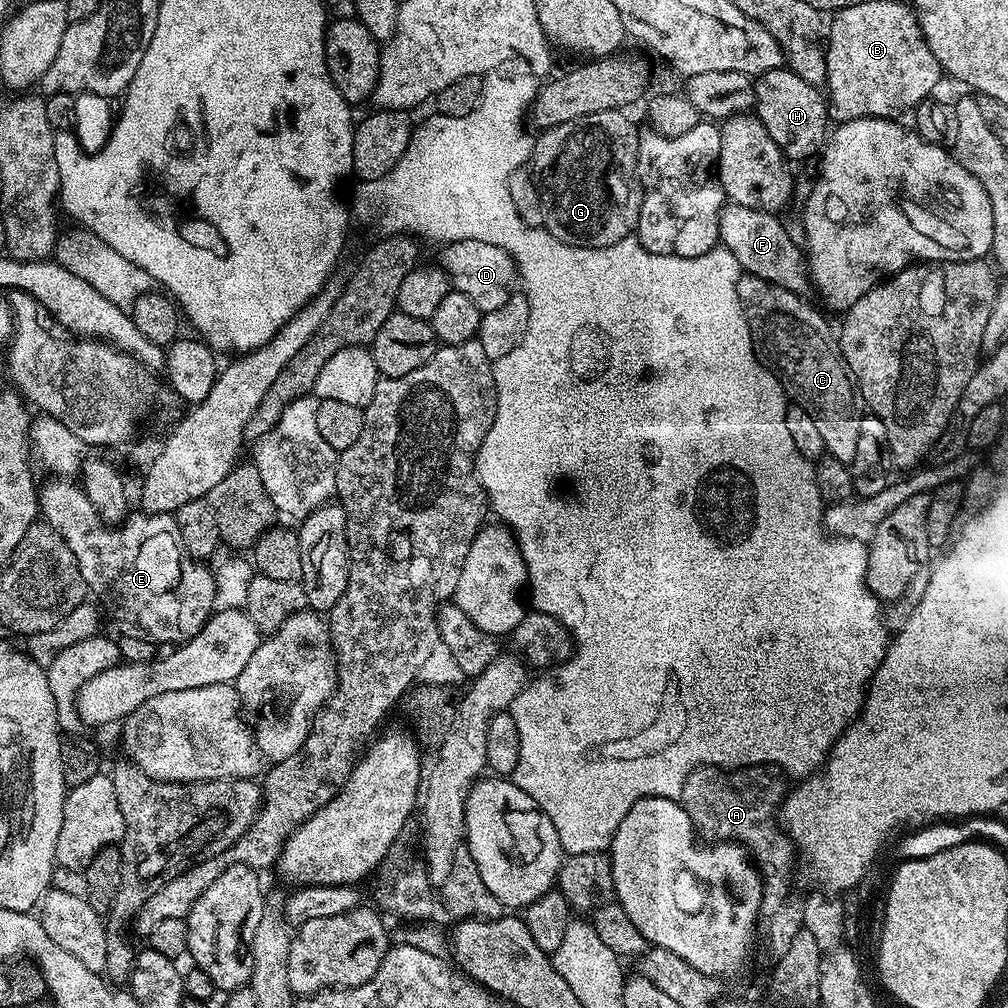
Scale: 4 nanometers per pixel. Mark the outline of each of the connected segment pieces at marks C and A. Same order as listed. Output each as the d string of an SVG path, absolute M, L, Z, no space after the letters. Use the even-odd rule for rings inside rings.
M741 275L736 283L740 306L744 311L746 326L752 335L752 345L756 347L756 355L764 365L776 375L778 382L784 387L785 397L796 404L810 418L814 418L814 426L818 426L818 434L822 434L825 453L838 462L851 465L854 458L854 446L858 446L858 422L860 416L856 412L858 392L854 387L852 373L844 364L835 339L828 337L828 324L797 293L786 290L777 284L766 282L757 276Z
M755 764L749 768L709 768L707 766L694 770L690 778L682 786L682 794L679 801L683 804L686 814L690 814L690 822L696 827L696 835L704 842L735 842L744 845L756 870L760 874L760 880L764 883L764 893L760 903L760 916L756 919L758 936L764 939L764 944L773 952L773 957L779 958L786 954L790 942L794 942L794 934L798 934L803 928L804 901L800 896L792 893L792 879L796 876L796 864L798 868L798 853L792 839L778 823L780 805L783 804L786 795L786 783L783 775L777 774L771 767L763 764Z

